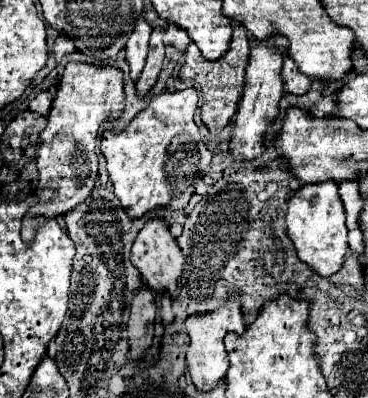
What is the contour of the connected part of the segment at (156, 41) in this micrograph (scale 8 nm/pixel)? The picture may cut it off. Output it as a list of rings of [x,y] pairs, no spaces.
[[[153,28],[151,34],[151,42],[149,42],[149,56],[145,62],[145,68],[137,80],[137,92],[145,94],[147,90],[153,88],[153,84],[157,82],[157,76],[161,72],[163,66],[163,58],[165,58],[165,44],[163,44],[163,34],[165,30],[161,28]]]

